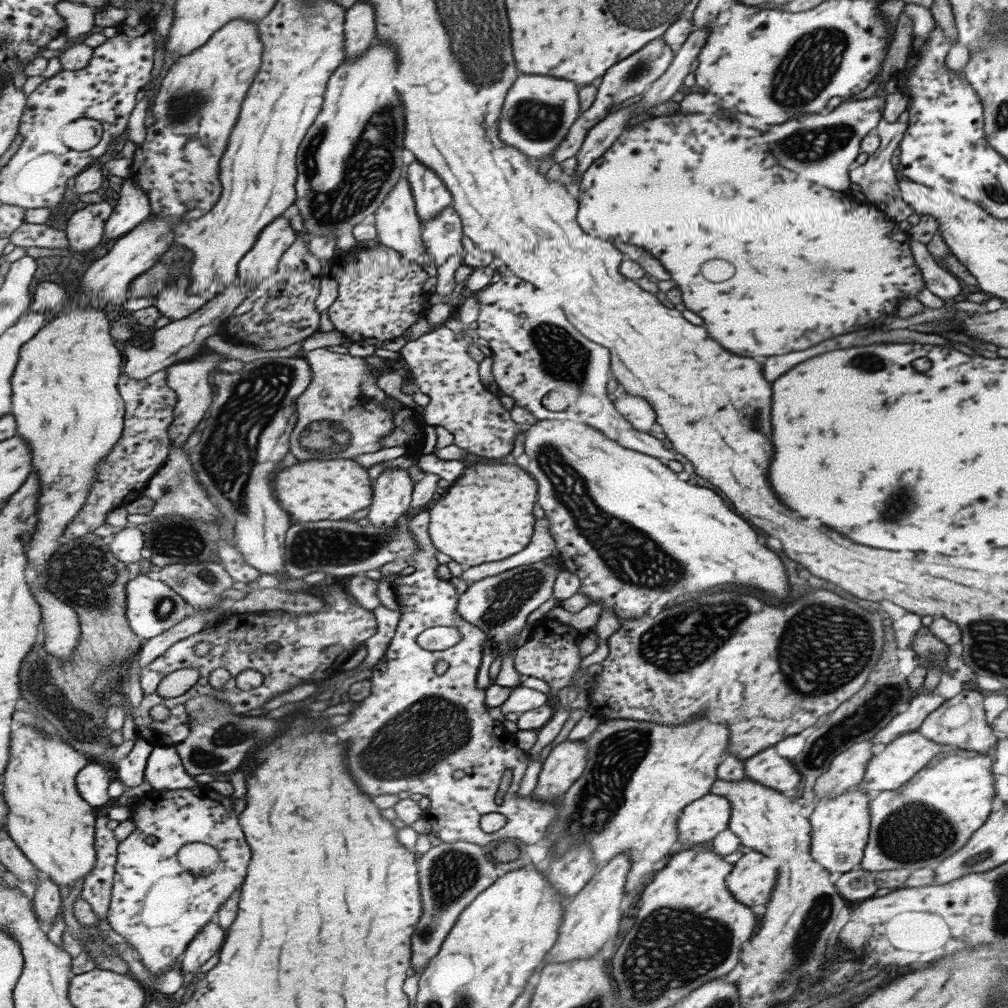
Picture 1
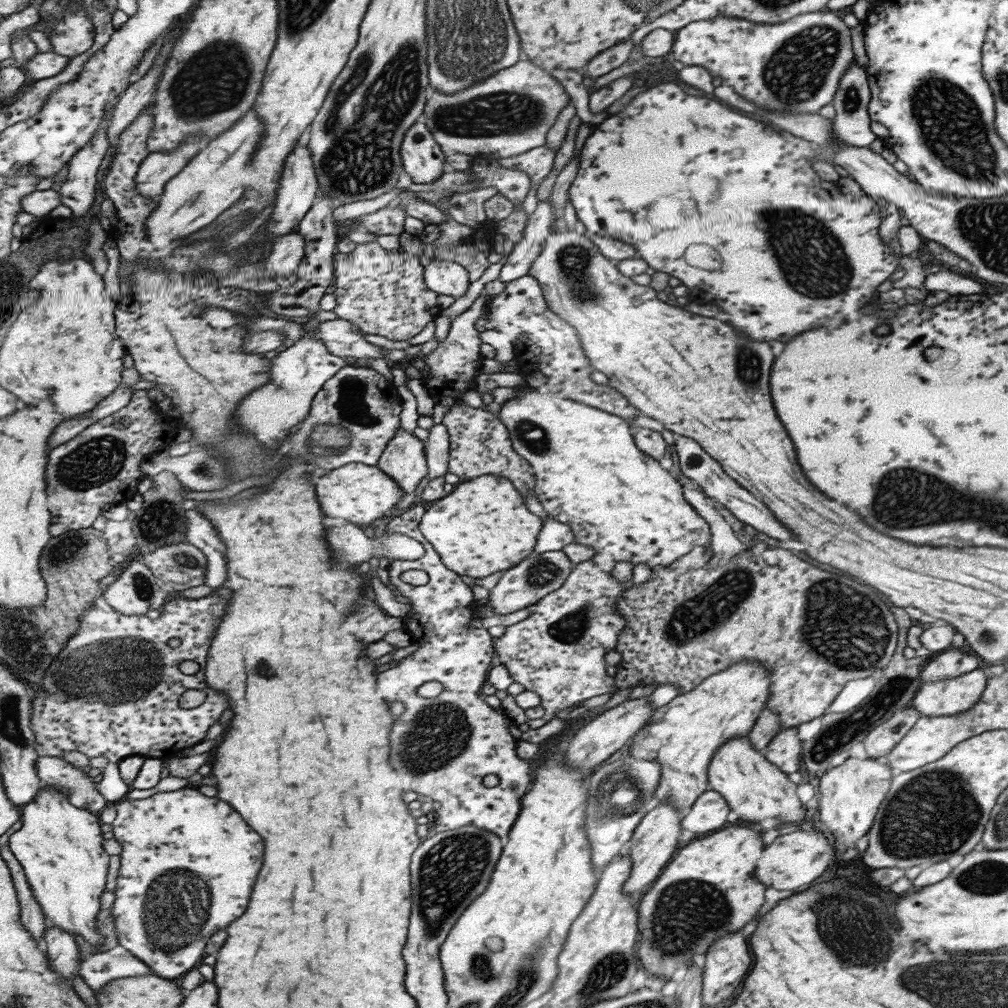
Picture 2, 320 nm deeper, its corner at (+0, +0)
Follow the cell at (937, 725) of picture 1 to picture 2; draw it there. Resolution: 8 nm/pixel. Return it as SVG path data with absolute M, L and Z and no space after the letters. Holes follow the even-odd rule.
M978 668L953 678L923 682L909 706L920 716L951 716L975 704L985 685L985 674Z

